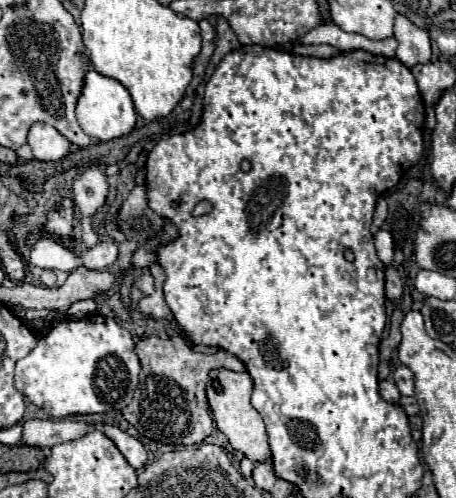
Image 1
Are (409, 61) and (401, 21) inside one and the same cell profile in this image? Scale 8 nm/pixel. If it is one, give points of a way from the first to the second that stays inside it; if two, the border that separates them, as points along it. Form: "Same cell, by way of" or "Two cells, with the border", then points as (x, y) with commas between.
Same cell, by way of (407, 41)

